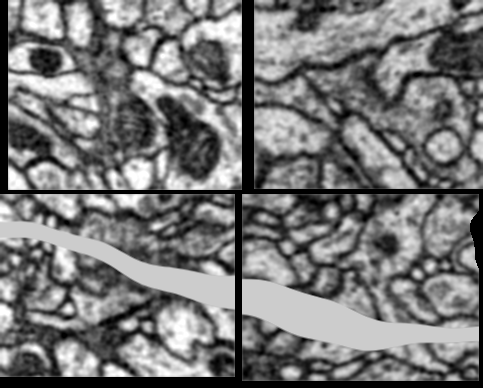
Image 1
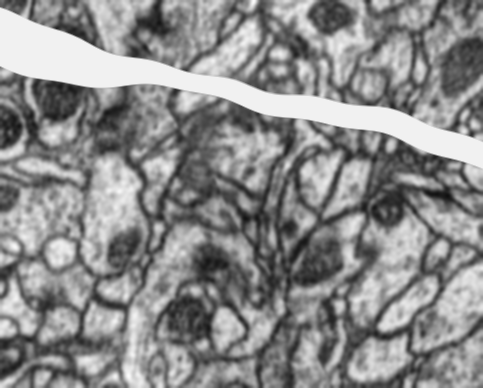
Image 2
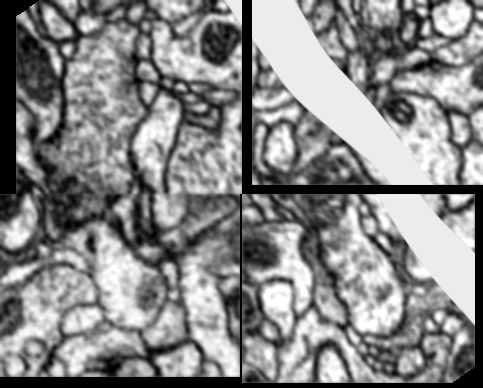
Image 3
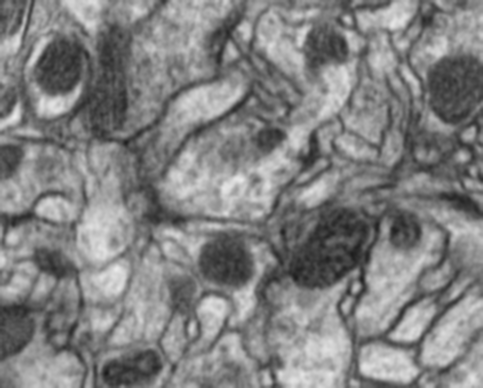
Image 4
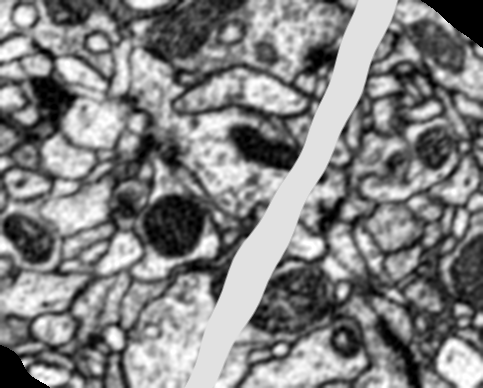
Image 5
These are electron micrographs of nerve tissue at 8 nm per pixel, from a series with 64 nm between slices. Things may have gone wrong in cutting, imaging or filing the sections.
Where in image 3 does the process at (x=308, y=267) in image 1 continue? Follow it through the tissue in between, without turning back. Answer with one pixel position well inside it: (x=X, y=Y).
(x=330, y=43)

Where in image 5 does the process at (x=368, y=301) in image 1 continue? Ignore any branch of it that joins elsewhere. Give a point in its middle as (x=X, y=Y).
(x=464, y=181)

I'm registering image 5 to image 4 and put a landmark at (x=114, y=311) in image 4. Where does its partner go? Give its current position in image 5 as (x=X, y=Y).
(x=57, y=183)

